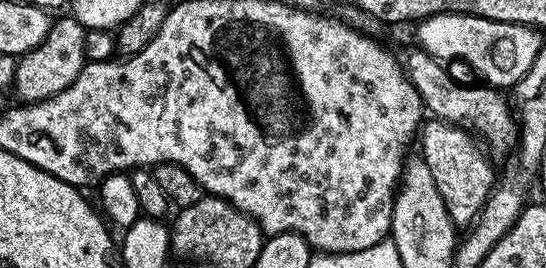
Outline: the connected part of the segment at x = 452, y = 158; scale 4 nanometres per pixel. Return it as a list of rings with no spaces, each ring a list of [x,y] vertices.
[[[436,118],[426,119],[422,123],[419,129],[420,144],[420,159],[425,161],[427,170],[431,170],[431,178],[435,178],[435,190],[439,190],[439,195],[443,197],[451,222],[455,226],[472,225],[495,183],[495,171],[489,165],[490,157],[486,149],[474,133]]]

